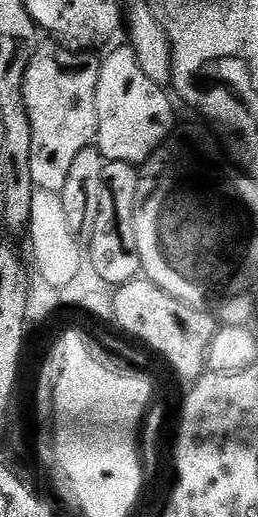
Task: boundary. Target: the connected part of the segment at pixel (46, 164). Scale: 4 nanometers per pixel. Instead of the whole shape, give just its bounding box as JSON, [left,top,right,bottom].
[24,39,99,193]

